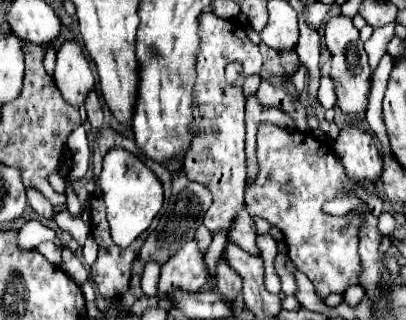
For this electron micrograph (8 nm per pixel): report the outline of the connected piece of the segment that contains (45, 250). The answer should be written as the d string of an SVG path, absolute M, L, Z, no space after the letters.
M46 241L46 243L40 243L36 247L52 265L60 265L60 249L52 243L52 241Z

